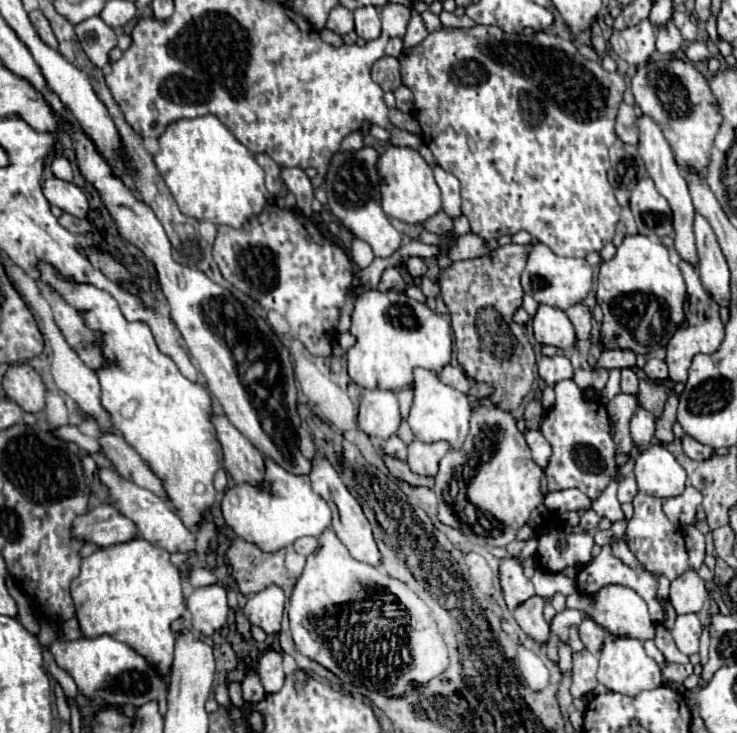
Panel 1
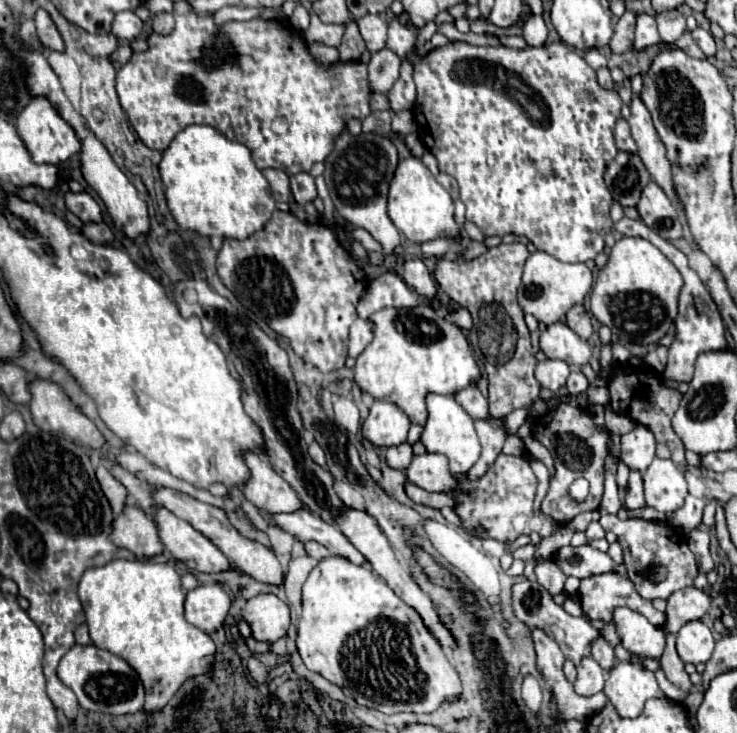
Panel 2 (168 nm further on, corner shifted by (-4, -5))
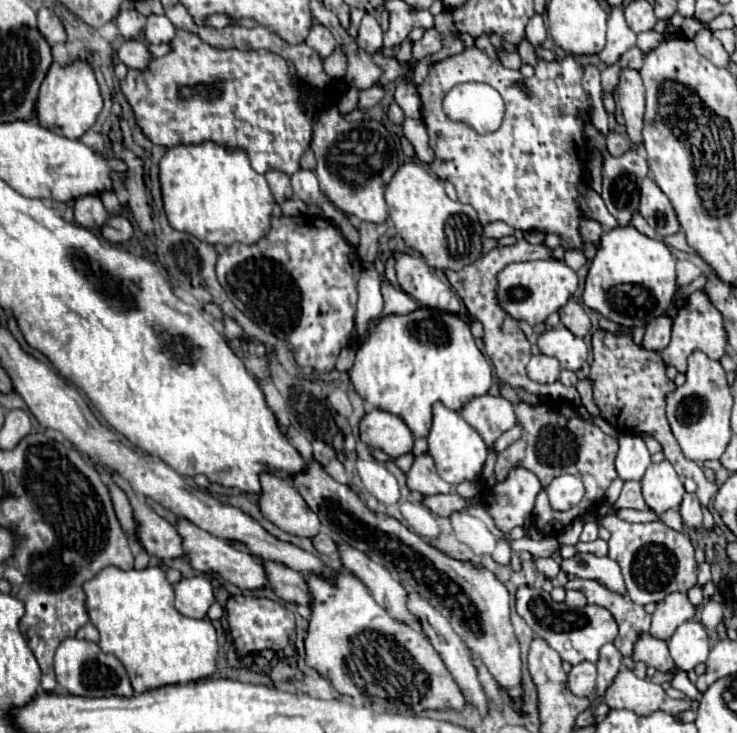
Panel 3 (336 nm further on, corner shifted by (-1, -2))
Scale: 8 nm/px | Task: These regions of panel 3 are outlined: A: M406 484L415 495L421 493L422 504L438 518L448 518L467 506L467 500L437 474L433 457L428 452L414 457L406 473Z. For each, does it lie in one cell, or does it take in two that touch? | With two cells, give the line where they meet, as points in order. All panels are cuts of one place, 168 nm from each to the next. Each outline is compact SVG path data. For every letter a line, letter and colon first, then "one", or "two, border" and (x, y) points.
A: two, border (453, 490), (437, 493), (421, 498)

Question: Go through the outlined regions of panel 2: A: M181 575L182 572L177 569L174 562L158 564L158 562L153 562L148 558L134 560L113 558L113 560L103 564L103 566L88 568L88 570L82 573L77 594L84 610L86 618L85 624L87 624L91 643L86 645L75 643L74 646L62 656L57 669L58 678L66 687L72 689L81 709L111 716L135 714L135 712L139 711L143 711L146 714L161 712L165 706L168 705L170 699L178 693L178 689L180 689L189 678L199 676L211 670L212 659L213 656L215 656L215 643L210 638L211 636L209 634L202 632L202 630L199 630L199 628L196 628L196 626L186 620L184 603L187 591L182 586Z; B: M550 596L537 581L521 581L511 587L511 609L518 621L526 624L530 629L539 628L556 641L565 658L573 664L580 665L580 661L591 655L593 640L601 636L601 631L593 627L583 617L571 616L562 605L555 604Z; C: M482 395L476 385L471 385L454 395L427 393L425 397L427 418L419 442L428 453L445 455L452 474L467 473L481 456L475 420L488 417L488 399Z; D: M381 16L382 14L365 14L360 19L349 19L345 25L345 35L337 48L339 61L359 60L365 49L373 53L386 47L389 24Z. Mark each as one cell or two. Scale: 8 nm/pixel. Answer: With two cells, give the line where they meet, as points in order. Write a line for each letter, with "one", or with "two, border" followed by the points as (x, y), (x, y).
A: two, border (91, 643), (119, 655), (137, 673), (144, 689), (143, 710)
B: one
C: two, border (453, 395), (462, 408), (474, 421)
D: two, border (355, 19), (359, 34), (366, 48)

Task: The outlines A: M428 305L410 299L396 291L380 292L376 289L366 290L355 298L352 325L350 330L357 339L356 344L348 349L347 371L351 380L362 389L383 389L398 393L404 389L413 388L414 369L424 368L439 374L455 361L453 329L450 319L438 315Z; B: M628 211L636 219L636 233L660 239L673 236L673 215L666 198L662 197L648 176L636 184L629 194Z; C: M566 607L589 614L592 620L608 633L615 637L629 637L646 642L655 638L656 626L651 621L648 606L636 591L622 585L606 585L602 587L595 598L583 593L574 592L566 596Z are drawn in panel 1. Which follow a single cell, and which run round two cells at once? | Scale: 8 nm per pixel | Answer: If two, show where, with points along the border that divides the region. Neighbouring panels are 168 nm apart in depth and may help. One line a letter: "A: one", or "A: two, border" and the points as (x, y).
A: one
B: one
C: one

